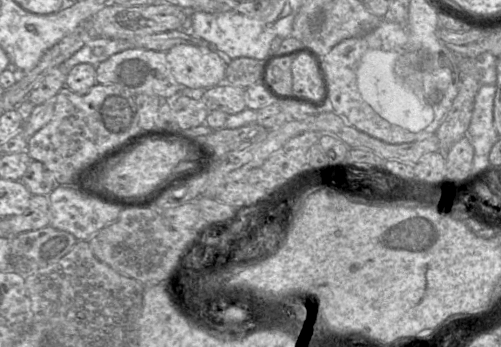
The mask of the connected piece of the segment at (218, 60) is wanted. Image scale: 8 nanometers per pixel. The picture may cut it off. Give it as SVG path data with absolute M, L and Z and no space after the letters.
M179 44L166 52L172 74L182 89L202 92L225 82L227 59L214 48Z

